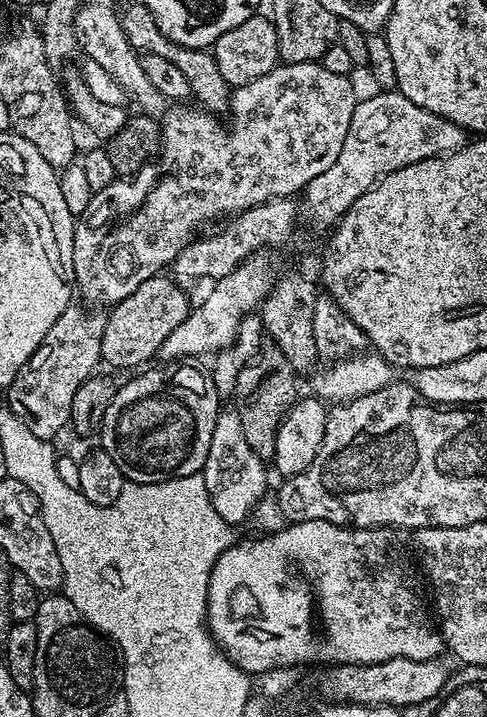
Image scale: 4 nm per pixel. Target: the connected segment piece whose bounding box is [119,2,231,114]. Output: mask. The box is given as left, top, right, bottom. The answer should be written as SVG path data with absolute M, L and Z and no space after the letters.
M142 2L136 4L128 4L124 10L119 13L122 30L125 31L126 38L129 40L137 53L158 54L161 58L167 58L170 62L174 62L174 66L182 72L191 84L193 97L198 98L197 103L213 114L221 114L229 109L231 105L231 87L222 78L216 57L211 51L202 48L187 48L181 44L176 44L173 40L168 40L166 34L162 34L162 30L158 30L158 22L154 18L154 14L150 14L150 10Z

